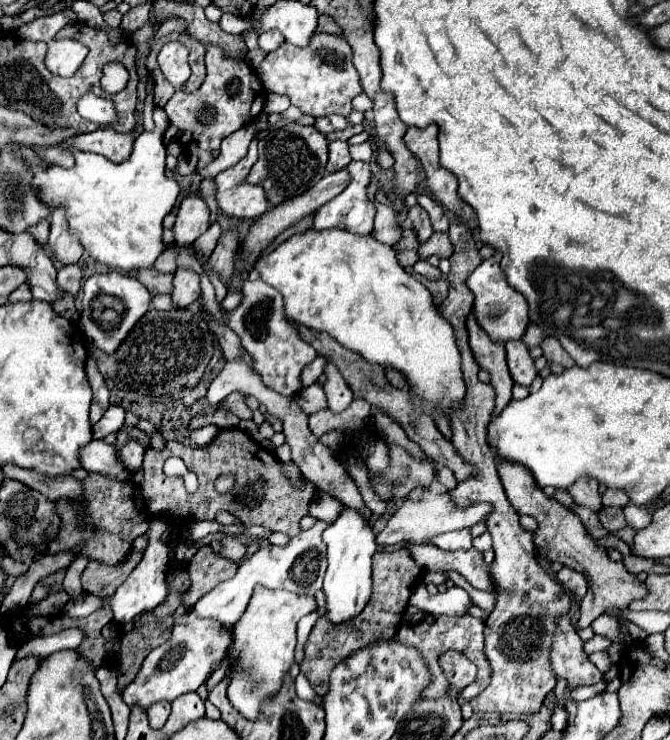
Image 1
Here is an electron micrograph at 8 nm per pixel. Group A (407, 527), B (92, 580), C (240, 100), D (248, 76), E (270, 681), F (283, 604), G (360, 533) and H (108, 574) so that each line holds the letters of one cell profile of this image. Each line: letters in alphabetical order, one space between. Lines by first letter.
A
B H
C D
E F
G

